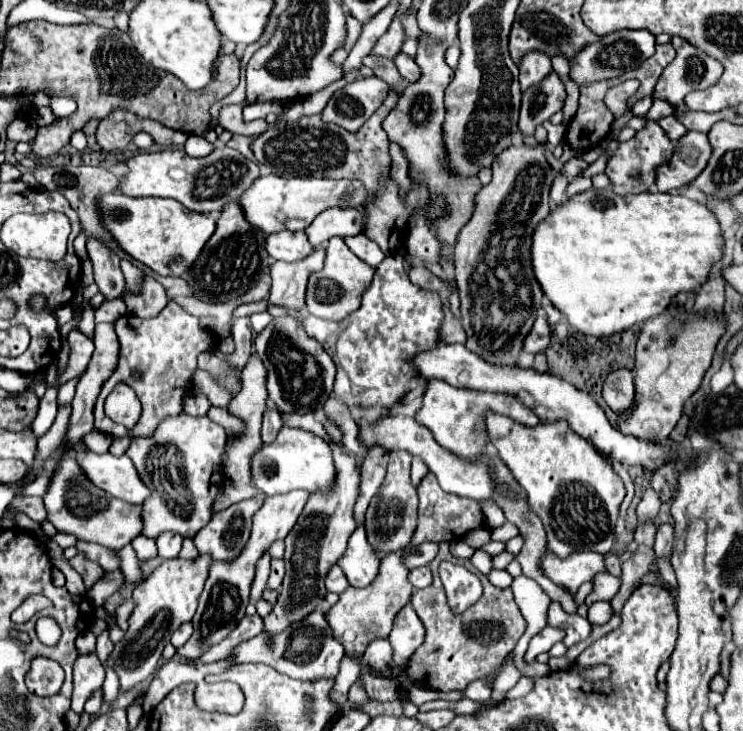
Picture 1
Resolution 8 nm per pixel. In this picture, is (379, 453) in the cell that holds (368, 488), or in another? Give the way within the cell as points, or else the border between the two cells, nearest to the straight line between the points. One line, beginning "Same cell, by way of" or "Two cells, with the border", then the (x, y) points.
Same cell, by way of (366, 482)

